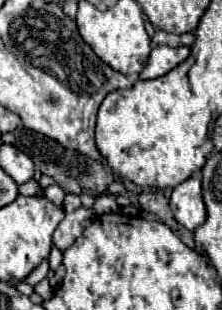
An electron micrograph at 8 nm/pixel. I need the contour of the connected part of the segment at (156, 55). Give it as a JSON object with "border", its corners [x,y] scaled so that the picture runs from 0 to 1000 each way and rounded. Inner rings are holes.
{"border":[[[703,148],[676,174],[667,206],[649,213],[649,226],[631,232],[640,258],[676,258],[676,252],[721,252],[739,239],[757,239],[775,219],[793,219],[802,206],[820,206],[856,174],[847,148],[802,148],[802,155],[766,155],[766,148]]]}

